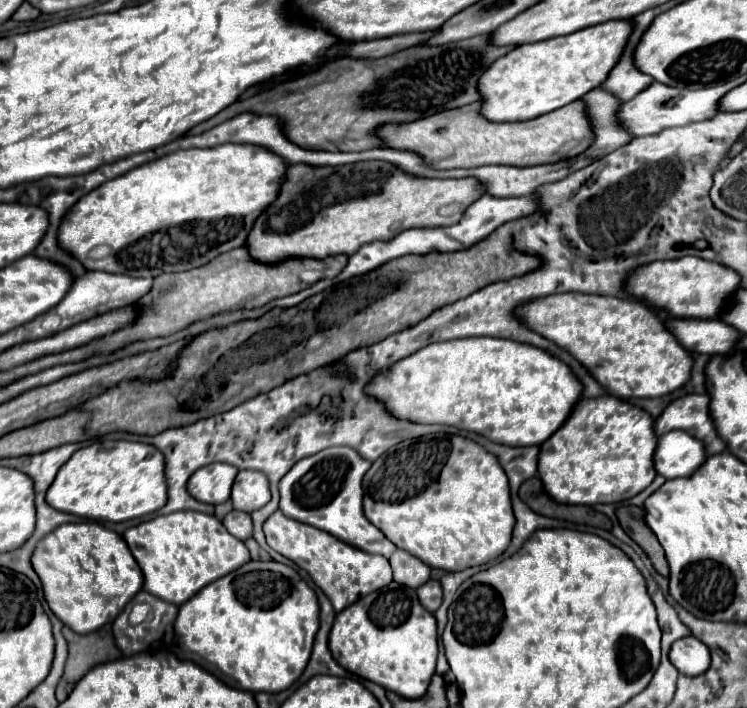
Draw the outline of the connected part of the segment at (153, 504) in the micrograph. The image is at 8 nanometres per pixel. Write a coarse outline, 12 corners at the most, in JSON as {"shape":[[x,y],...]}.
{"shape":[[98,442],[62,466],[50,506],[124,522],[160,510],[164,458]]}

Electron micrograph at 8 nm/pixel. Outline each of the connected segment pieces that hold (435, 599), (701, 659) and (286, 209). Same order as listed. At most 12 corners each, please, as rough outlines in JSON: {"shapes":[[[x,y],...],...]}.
{"shapes":[[[428,580],[418,588],[422,606],[436,612],[442,602],[442,586]],[[694,636],[670,648],[670,662],[684,676],[710,668],[710,648]],[[390,162],[290,166],[260,262],[450,226],[486,190]]]}

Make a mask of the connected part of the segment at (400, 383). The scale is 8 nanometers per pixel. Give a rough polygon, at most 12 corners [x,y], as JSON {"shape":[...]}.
{"shape":[[502,338],[428,344],[368,386],[394,416],[540,446],[582,382]]}

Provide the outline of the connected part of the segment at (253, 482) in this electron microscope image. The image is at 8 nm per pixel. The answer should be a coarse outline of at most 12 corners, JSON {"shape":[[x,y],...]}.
{"shape":[[240,470],[232,486],[236,510],[270,502],[262,472]]}

